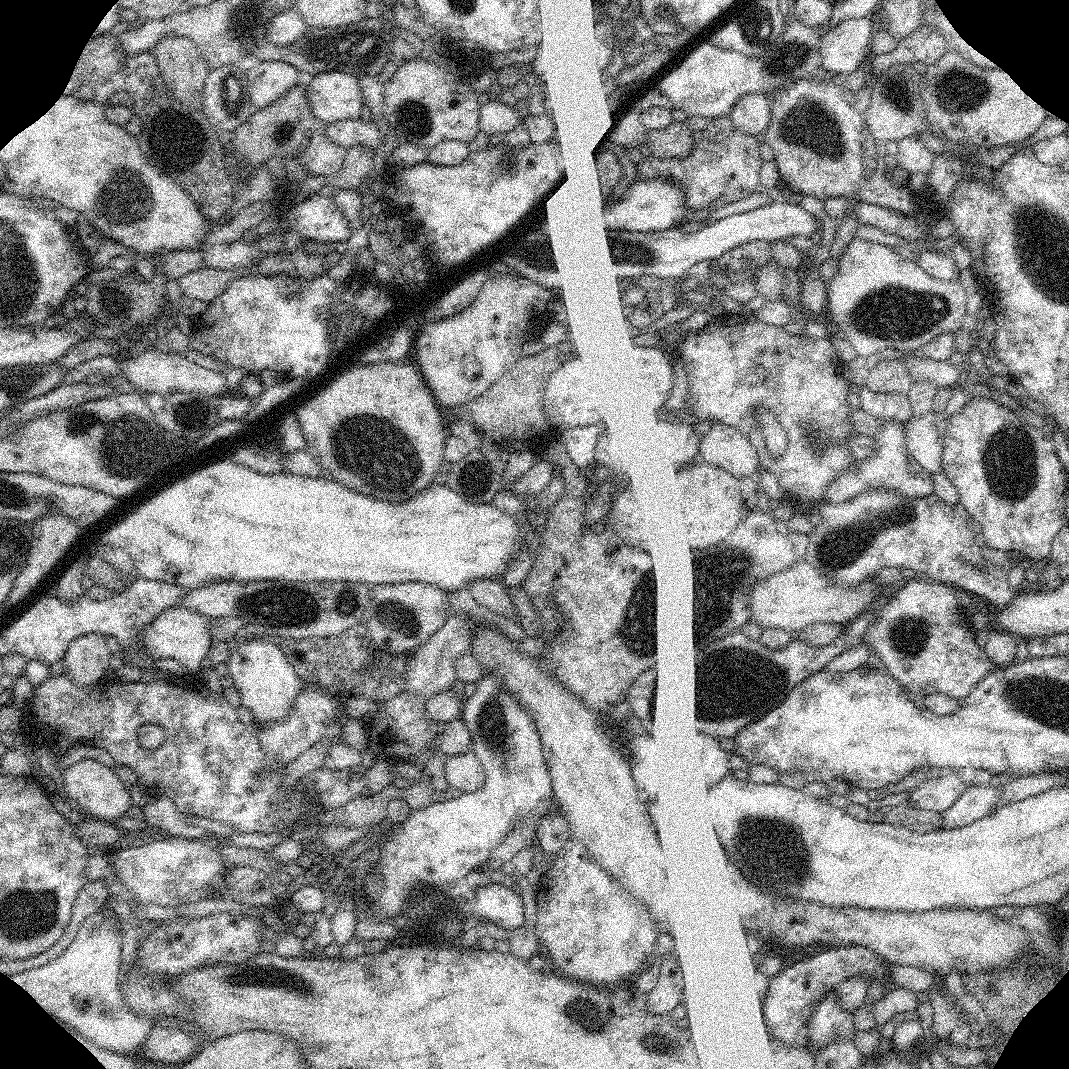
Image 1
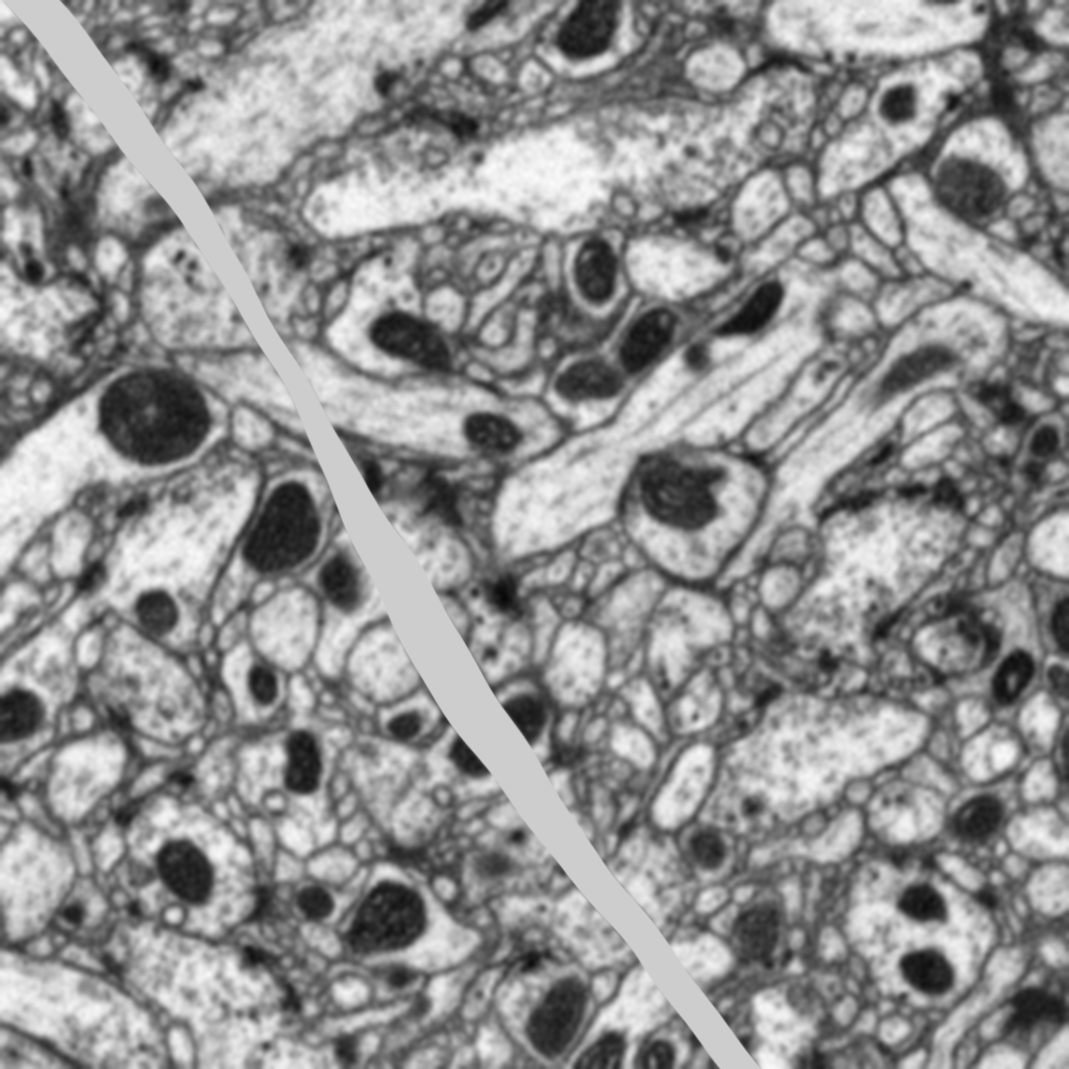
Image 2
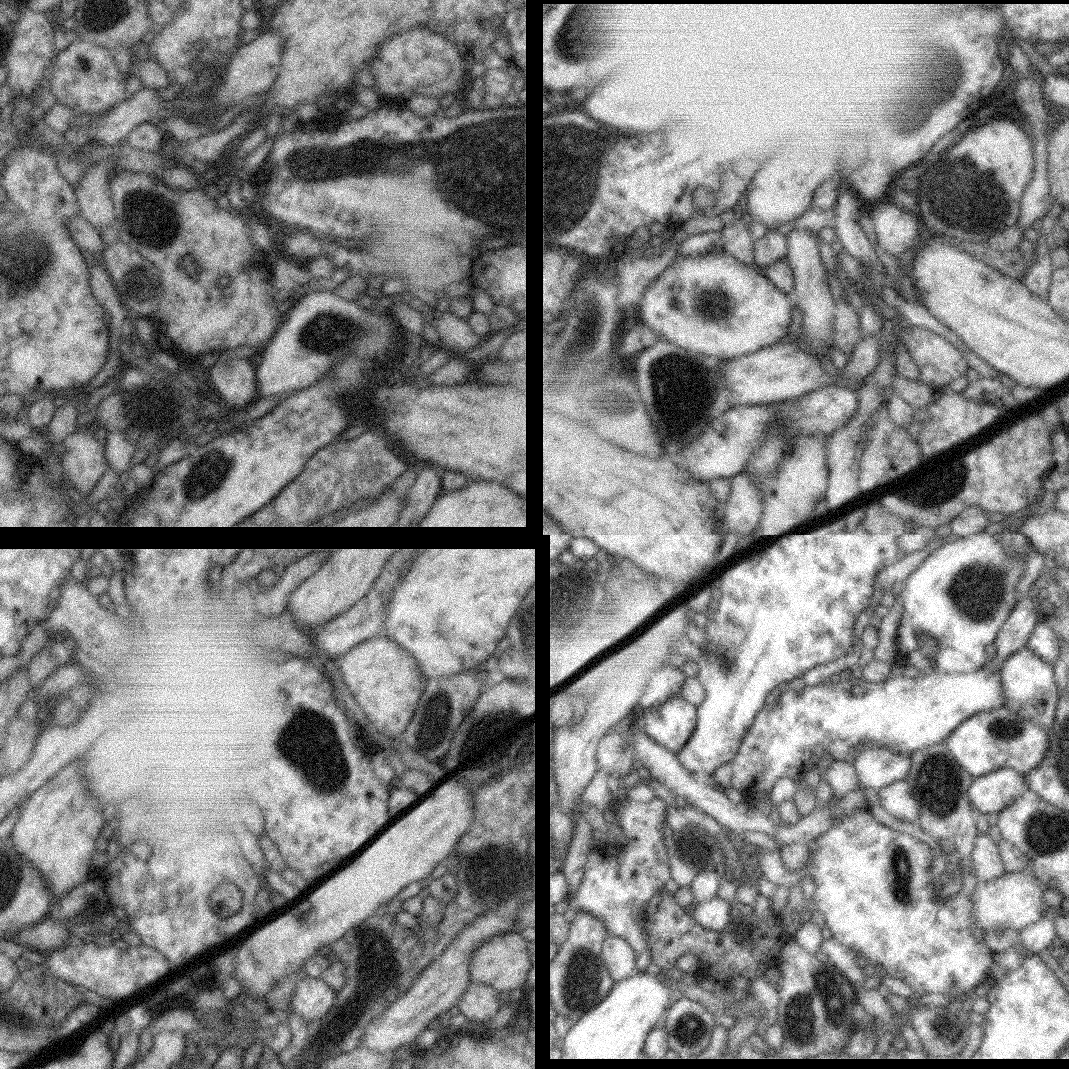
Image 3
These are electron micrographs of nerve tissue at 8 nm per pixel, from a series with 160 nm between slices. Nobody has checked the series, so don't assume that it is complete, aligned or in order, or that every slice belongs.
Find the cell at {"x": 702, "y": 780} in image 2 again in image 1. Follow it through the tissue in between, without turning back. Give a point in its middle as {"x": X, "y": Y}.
{"x": 659, "y": 204}

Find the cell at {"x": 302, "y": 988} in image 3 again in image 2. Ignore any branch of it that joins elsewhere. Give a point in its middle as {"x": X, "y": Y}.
{"x": 350, "y": 994}

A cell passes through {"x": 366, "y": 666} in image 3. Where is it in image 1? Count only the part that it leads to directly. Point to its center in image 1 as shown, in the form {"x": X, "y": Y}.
{"x": 691, "y": 508}

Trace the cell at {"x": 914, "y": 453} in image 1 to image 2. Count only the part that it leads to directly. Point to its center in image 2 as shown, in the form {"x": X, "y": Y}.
{"x": 262, "y": 841}

